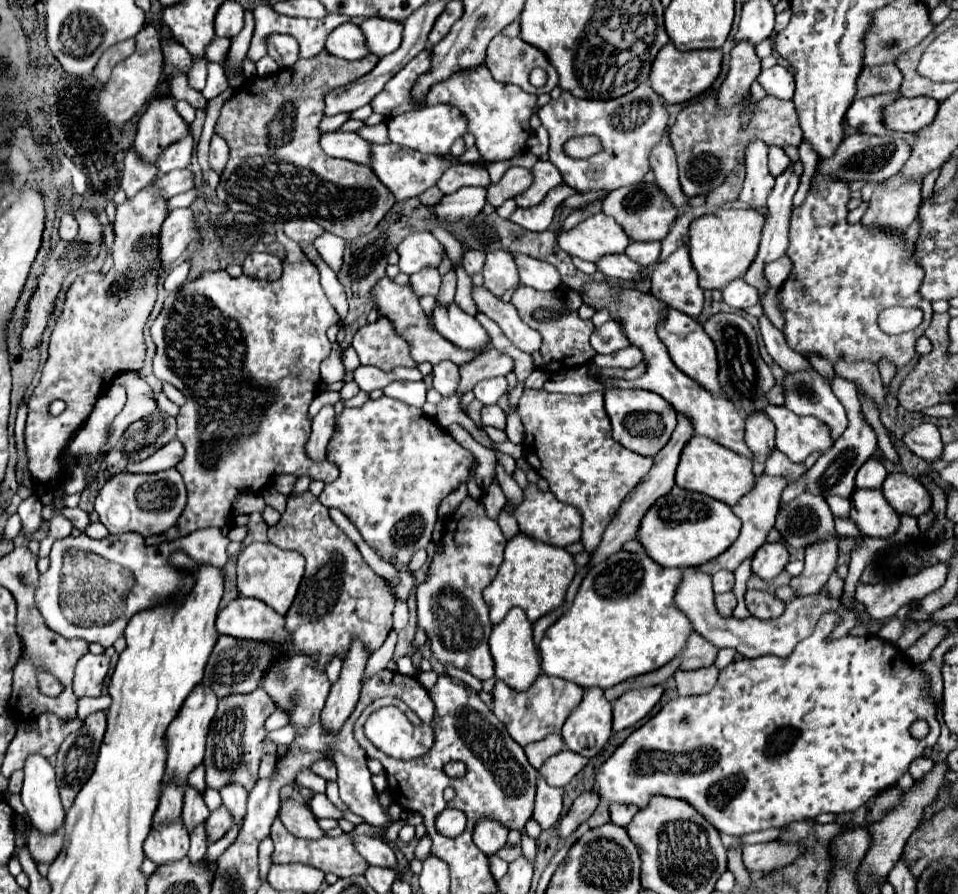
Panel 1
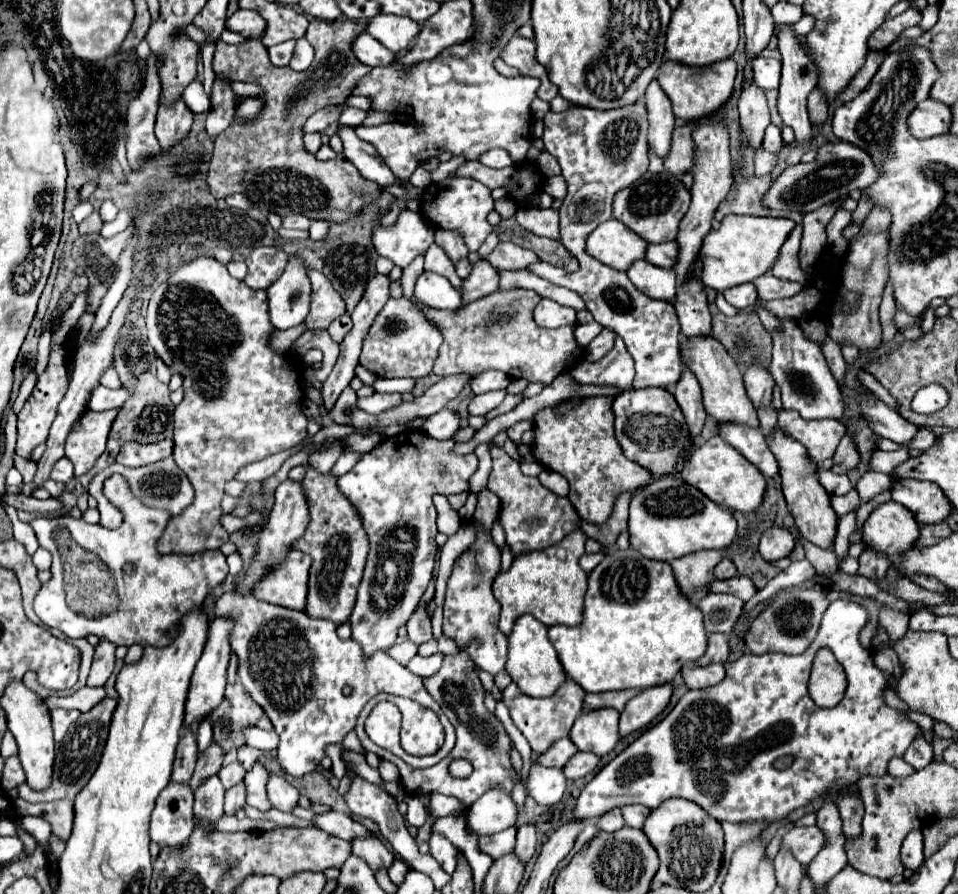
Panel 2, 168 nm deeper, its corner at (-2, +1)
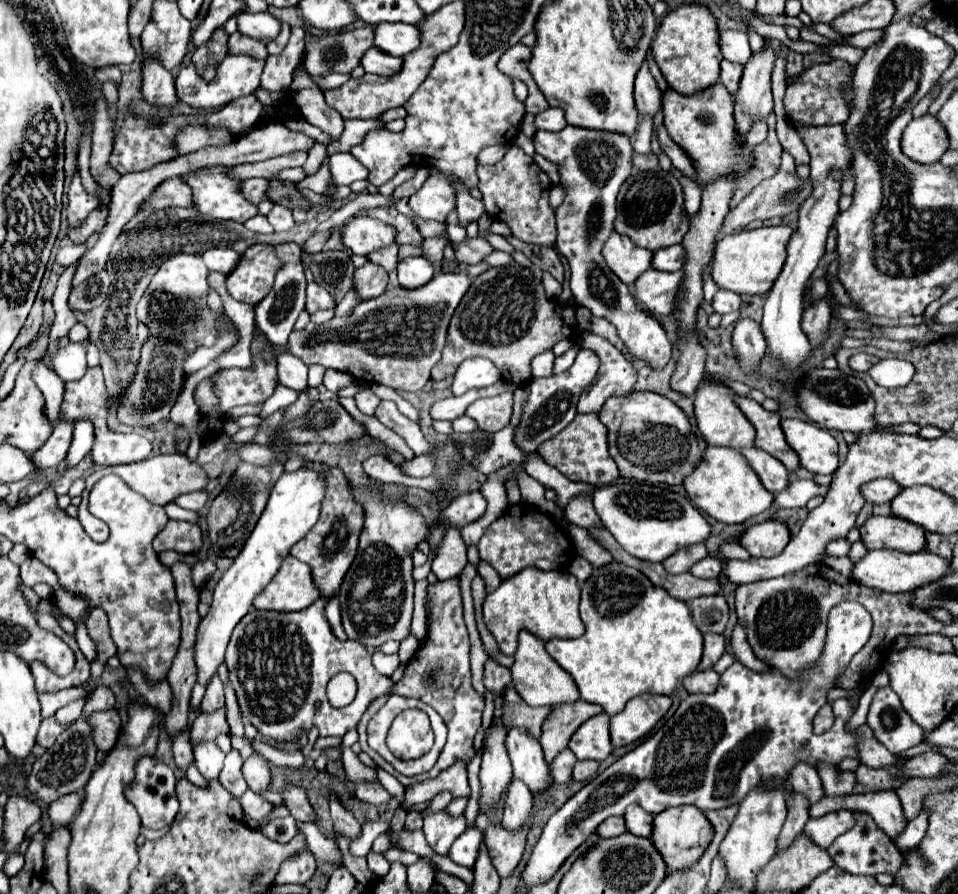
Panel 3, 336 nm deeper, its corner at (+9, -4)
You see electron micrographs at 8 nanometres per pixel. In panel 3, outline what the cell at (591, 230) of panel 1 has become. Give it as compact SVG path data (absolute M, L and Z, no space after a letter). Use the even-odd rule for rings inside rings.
M612 234L604 246L604 258L610 266L610 270L626 284L634 286L636 278L646 272L652 264L652 250L636 246L628 236Z

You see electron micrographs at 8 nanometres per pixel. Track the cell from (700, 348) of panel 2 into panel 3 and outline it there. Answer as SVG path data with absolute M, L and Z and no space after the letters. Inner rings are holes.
M702 380L698 392L696 392L696 422L698 430L706 438L710 446L726 446L726 448L754 448L756 430L748 422L748 418L742 414L742 410L734 402L734 392L724 386L716 386L714 382Z

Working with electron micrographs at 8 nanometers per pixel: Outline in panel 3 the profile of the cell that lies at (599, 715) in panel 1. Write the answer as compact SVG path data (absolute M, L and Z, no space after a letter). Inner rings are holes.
M596 714L590 720L586 720L572 736L570 750L576 754L578 760L604 760L612 752L610 744L610 716L608 714Z

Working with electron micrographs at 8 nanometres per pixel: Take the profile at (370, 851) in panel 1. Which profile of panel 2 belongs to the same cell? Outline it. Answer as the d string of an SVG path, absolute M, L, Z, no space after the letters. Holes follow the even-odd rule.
M323 813L315 817L315 825L319 829L325 829L329 835L335 835L339 839L345 841L353 841L353 839L363 839L363 837L371 837L371 831L365 829L361 823L353 821L351 817L347 817L345 813Z

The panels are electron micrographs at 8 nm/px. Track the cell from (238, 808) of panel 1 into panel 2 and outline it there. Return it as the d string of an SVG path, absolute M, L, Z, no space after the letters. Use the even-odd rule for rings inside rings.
M231 763L231 765L227 765L227 767L221 767L219 779L221 779L221 783L223 783L225 789L231 789L231 787L239 785L239 783L245 779L245 773L247 773L247 771L245 771L239 763Z

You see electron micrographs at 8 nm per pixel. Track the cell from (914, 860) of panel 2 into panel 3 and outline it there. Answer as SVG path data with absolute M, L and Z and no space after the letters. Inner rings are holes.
M878 790L878 792L858 792L846 796L828 796L824 794L812 808L810 816L824 816L826 812L850 808L850 810L864 810L874 818L880 830L884 830L890 838L896 838L904 828L906 820L902 814L900 798L894 790Z

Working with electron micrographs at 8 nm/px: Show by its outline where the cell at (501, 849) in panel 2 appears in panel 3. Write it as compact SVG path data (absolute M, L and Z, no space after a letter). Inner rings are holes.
M468 828L464 834L460 834L454 840L454 844L448 852L450 860L460 866L472 868L476 862L476 850L480 848L480 842L482 842L482 832L478 828Z

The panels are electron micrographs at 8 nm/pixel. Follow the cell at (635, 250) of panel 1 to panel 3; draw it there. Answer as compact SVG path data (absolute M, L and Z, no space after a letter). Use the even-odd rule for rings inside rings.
M676 244L676 246L670 246L670 248L658 250L654 254L652 268L664 270L664 272L676 272L676 270L682 270L684 260L686 260L684 248L682 248L682 244Z

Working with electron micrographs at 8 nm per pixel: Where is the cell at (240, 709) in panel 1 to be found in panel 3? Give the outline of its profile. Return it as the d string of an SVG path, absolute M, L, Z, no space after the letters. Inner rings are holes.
M214 674L208 682L208 688L206 688L206 694L200 702L200 710L202 712L214 712L216 708L224 706L224 692L222 692L222 680L218 674Z

